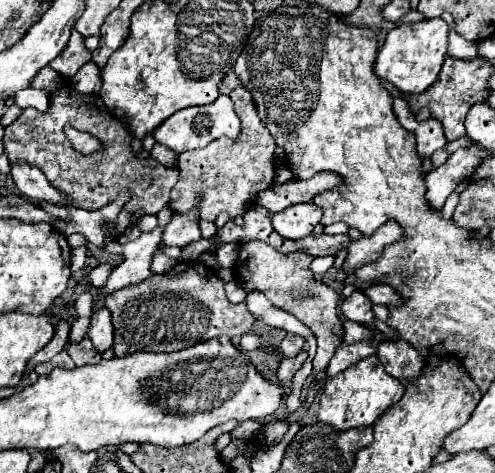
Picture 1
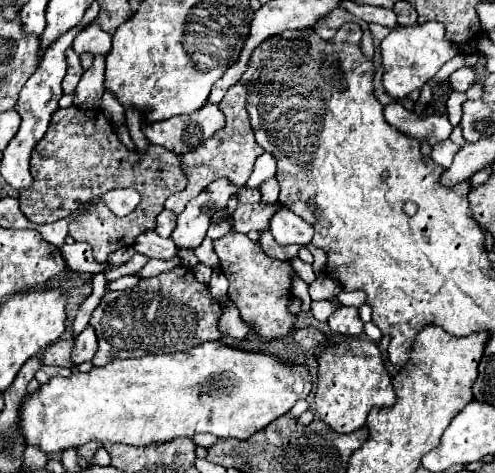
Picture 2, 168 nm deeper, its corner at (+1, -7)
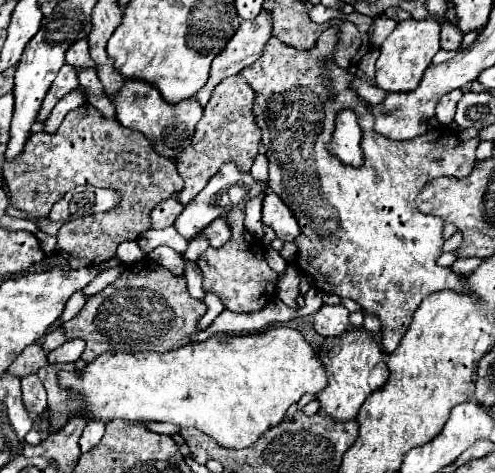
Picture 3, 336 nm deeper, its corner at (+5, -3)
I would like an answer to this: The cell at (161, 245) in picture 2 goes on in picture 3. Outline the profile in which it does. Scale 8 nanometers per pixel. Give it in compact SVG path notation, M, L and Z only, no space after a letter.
M157 247L157 249L153 249L149 253L149 257L155 259L159 265L171 269L175 275L183 275L185 261L183 261L183 257L175 249L171 249L171 247Z

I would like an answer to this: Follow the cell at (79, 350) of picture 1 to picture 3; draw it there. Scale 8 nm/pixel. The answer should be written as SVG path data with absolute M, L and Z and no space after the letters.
M33 343L15 359L15 363L11 363L11 367L7 371L11 375L23 379L23 377L35 373L39 367L45 367L47 363L49 363L47 361L47 351L39 343Z

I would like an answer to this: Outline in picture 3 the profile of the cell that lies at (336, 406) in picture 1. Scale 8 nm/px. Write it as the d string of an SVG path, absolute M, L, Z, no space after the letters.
M349 329L349 331L345 331L345 333L339 335L339 337L327 337L327 339L323 341L323 345L321 345L319 357L321 357L323 367L325 367L325 371L327 371L329 383L327 383L327 387L325 387L323 391L319 391L317 401L321 403L321 411L323 411L327 417L335 419L335 421L351 421L351 419L355 419L359 407L363 405L363 401L365 401L373 391L381 389L381 387L387 383L387 379L389 379L389 369L387 369L387 365L385 365L385 353L381 351L381 347L379 347L379 343L375 341L375 337L373 337L369 331L365 331L365 329Z

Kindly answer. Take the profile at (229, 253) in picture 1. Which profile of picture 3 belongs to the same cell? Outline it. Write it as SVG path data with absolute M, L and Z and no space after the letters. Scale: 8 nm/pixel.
M185 261L185 281L187 281L187 289L191 291L191 295L195 295L195 299L203 299L203 287L201 287L201 269L195 261Z

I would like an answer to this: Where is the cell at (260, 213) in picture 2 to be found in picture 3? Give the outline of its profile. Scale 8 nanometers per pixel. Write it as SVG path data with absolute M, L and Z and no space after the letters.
M219 217L203 229L203 235L209 239L211 247L221 247L231 239L231 225L227 223L225 217Z

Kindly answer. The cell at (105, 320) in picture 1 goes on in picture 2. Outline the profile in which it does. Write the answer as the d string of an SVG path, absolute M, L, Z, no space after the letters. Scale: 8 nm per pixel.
M87 327L83 333L75 337L75 351L71 351L71 361L75 365L83 361L91 361L95 351L97 351L97 337L95 337L95 331Z

